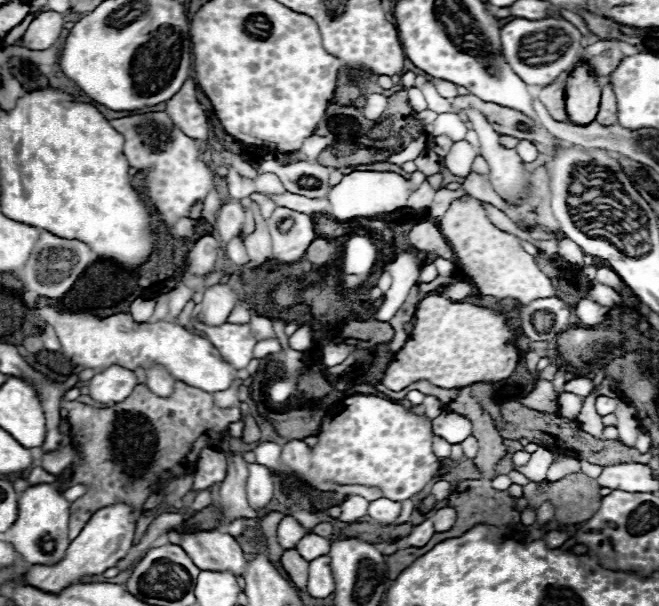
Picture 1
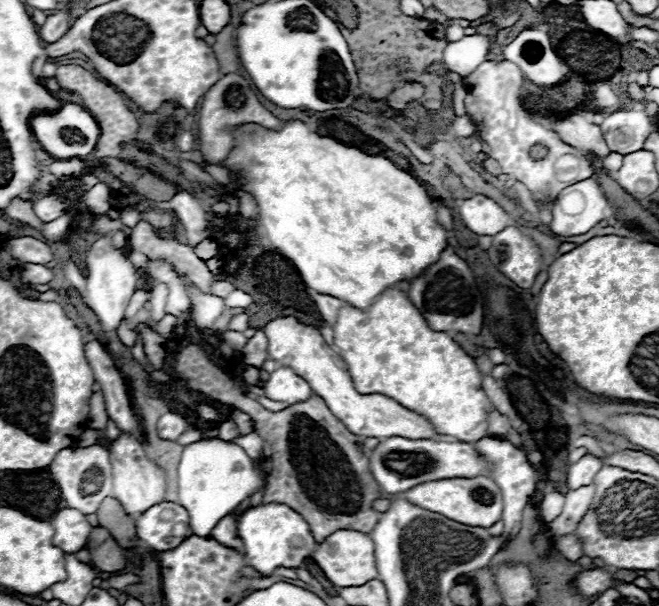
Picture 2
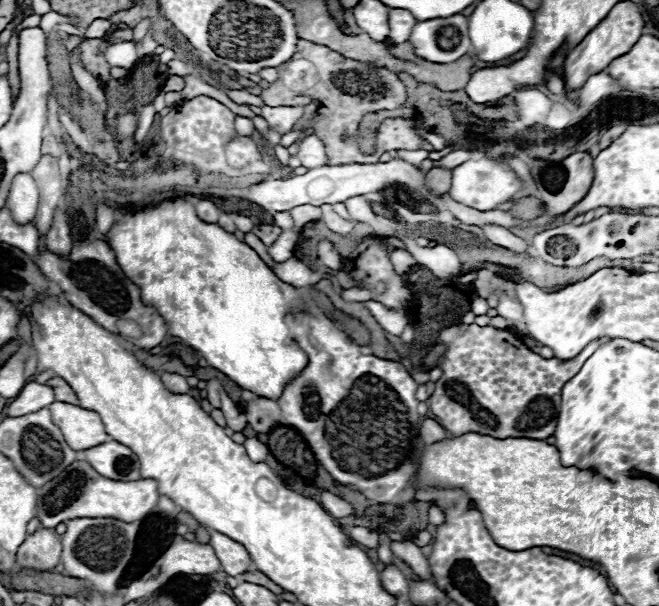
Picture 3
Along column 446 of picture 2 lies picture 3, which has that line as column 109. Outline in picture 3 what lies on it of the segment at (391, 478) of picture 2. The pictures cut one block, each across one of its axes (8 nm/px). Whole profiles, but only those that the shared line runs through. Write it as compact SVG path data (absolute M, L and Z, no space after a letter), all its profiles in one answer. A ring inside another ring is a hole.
M106 442L82 452L90 466L112 480L140 480L140 462L136 454L120 444L120 442Z

